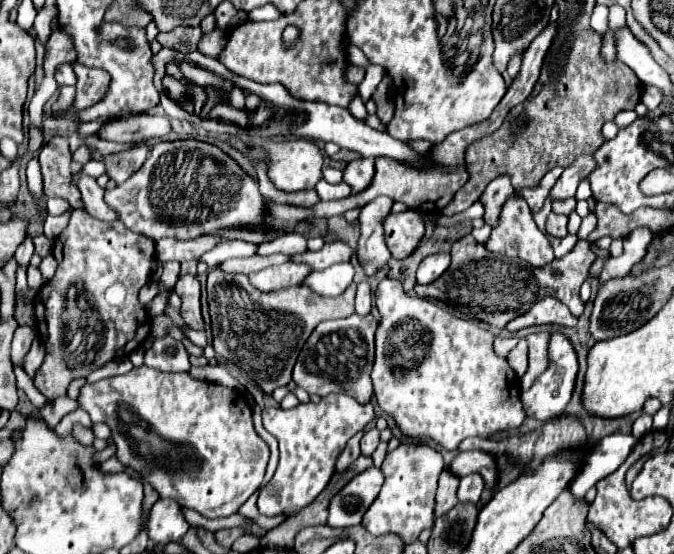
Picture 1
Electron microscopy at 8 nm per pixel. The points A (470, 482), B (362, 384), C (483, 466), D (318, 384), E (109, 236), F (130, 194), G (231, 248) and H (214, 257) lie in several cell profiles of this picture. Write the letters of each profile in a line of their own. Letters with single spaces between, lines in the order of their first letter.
A
B D
C
E
F
G H

